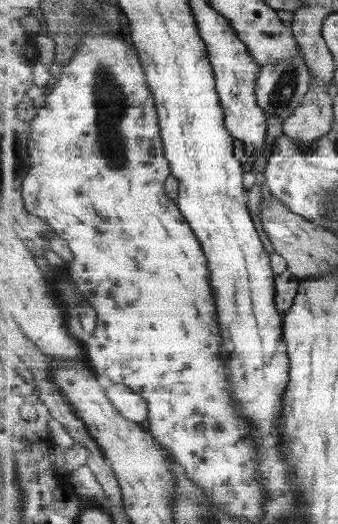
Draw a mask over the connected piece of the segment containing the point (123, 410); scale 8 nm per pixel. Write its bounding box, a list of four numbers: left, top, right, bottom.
[106,382,149,426]

